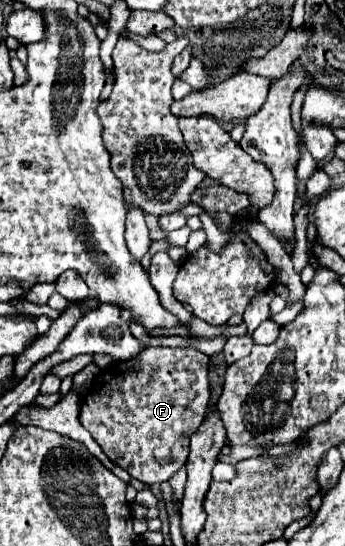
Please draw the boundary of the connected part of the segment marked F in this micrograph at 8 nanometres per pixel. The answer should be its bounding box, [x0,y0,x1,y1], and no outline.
[79,346,211,486]

